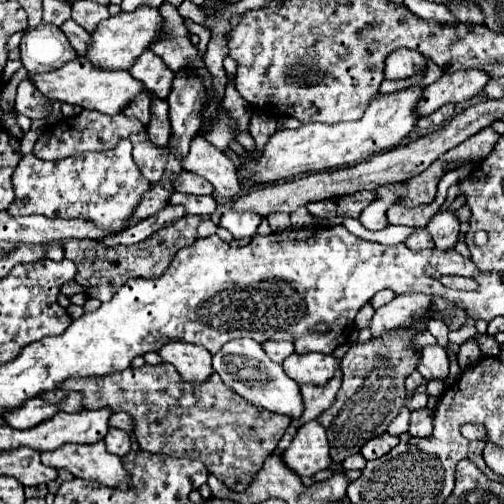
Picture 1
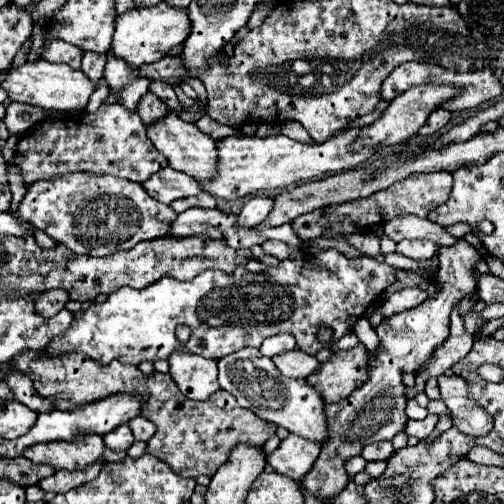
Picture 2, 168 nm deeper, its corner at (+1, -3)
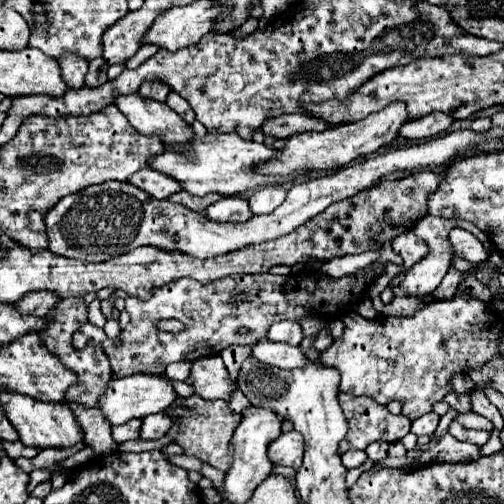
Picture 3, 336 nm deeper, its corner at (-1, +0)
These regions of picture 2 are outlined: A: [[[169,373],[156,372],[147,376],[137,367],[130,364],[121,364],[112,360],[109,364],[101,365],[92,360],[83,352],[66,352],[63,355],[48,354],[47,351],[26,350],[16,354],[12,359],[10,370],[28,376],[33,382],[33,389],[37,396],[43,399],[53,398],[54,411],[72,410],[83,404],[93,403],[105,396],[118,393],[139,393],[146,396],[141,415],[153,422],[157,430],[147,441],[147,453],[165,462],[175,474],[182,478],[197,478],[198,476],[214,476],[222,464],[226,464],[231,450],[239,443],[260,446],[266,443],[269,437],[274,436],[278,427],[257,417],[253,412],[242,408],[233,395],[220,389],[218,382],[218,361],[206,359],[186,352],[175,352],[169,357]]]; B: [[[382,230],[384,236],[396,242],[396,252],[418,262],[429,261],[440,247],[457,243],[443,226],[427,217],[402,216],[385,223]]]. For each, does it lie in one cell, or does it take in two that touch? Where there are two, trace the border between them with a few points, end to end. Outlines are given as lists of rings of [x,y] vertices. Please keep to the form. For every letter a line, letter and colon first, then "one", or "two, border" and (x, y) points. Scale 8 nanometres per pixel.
A: two, border (168, 373), (177, 388), (190, 399), (203, 400), (219, 390)
B: two, border (396, 243), (405, 238), (425, 238), (431, 239), (439, 247)

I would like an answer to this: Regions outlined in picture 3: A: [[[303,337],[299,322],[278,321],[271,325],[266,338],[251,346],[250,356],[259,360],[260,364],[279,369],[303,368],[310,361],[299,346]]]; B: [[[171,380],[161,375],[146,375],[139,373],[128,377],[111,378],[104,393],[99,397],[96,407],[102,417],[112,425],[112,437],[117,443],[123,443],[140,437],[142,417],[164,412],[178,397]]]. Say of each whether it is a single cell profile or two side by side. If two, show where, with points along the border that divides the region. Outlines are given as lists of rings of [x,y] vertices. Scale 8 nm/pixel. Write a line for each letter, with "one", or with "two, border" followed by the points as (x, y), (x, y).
A: two, border (266, 338), (271, 341), (286, 342), (298, 346)
B: two, border (141, 419), (131, 418), (121, 424), (112, 426)

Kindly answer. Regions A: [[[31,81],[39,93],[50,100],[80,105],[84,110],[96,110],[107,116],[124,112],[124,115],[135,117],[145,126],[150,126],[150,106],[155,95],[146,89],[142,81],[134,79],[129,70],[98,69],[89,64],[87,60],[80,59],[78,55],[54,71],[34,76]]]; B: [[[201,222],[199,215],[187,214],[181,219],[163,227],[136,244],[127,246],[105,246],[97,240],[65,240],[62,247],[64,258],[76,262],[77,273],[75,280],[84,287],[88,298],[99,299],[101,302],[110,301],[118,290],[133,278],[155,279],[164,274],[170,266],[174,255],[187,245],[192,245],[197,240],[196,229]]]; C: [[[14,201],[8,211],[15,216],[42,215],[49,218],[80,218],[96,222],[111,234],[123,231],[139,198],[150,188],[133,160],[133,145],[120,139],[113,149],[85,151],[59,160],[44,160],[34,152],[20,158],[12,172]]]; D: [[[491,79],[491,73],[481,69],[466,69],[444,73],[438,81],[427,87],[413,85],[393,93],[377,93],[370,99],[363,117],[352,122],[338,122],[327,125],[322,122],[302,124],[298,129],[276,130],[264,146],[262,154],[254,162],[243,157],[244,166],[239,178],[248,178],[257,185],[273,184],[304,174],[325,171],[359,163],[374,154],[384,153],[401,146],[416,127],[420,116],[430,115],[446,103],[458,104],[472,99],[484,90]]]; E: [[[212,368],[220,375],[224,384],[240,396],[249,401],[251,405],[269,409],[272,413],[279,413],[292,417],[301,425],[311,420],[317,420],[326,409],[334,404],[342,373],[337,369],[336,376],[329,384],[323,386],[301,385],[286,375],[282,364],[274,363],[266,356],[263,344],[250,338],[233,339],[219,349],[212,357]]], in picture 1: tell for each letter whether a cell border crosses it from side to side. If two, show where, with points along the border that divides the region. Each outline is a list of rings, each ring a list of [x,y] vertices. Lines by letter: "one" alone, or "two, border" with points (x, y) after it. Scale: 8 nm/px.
A: two, border (152, 98), (148, 94), (141, 94), (122, 111)
B: one
C: one
D: two, border (425, 88), (416, 107), (420, 115)
E: two, border (300, 386), (302, 410), (297, 418)

